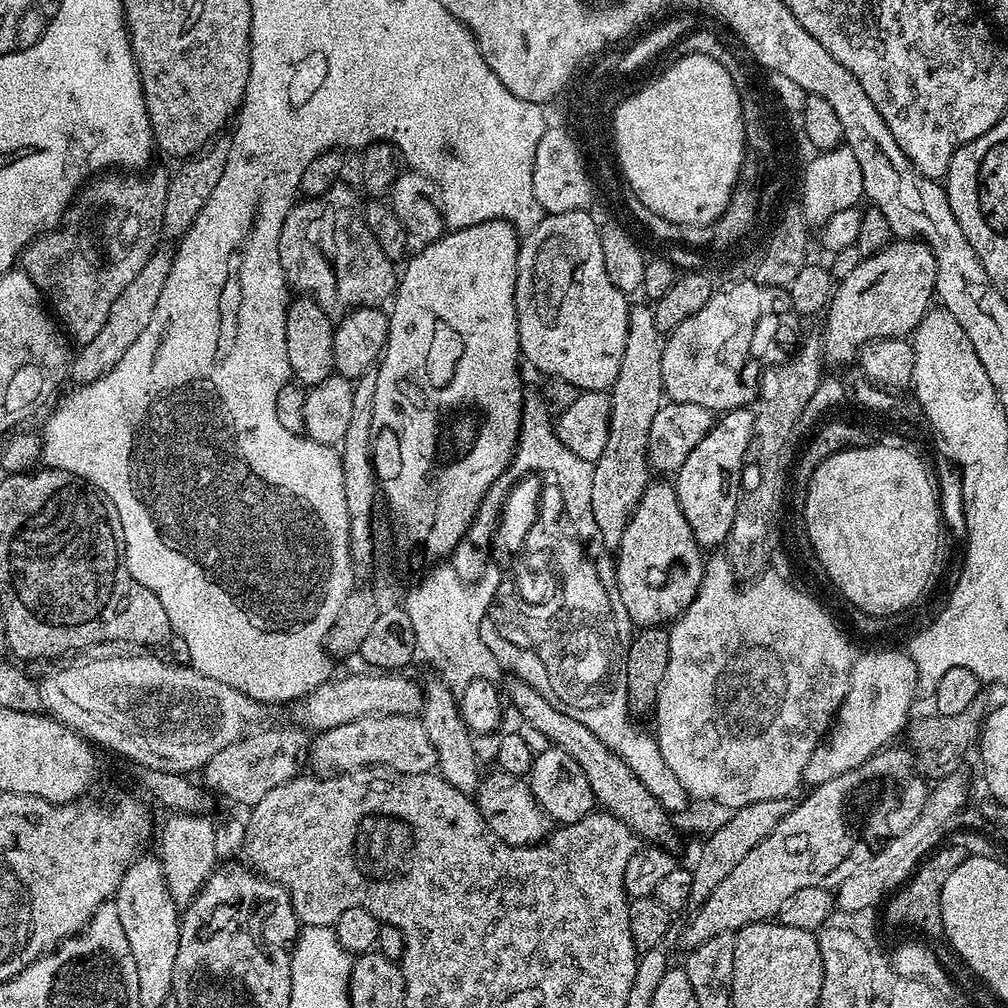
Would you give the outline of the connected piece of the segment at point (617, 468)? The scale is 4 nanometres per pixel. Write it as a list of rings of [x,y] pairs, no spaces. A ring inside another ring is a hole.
[[[633,307],[629,311],[626,354],[622,354],[622,366],[618,370],[618,378],[610,389],[612,413],[606,450],[602,450],[602,454],[592,465],[594,486],[591,487],[591,505],[594,525],[597,526],[596,536],[608,550],[619,548],[632,512],[650,483],[648,439],[650,422],[654,422],[654,414],[658,414],[664,396],[662,382],[664,341],[665,337],[654,322],[651,307]]]

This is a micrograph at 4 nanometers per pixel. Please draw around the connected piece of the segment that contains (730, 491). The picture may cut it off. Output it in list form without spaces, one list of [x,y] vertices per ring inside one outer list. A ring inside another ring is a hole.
[[[751,407],[735,408],[733,412],[723,413],[713,423],[712,429],[690,450],[690,458],[682,462],[679,472],[674,476],[674,487],[678,494],[678,506],[682,506],[682,514],[686,514],[686,522],[690,522],[690,530],[694,538],[699,542],[701,549],[716,550],[725,543],[730,534],[730,526],[734,522],[734,514],[738,506],[740,497],[740,479],[744,462],[748,459],[748,447],[752,441],[752,431],[754,430],[754,411]]]

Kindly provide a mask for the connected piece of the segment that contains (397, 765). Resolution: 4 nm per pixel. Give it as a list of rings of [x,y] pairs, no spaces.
[[[363,716],[315,735],[310,742],[311,771],[316,774],[386,768],[402,774],[422,774],[436,768],[436,751],[416,716]]]

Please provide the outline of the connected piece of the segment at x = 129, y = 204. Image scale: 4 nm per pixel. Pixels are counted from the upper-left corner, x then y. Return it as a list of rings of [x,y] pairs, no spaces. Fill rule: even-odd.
[[[153,167],[137,174],[132,170],[112,170],[97,175],[88,181],[75,200],[68,205],[63,220],[55,228],[45,231],[29,242],[20,254],[22,271],[31,278],[41,296],[50,305],[55,319],[62,325],[63,331],[77,345],[83,346],[98,335],[102,325],[110,314],[110,306],[118,299],[118,294],[130,286],[130,281],[138,275],[138,270],[158,251],[164,227],[162,214],[166,210],[166,190],[169,173]]]

